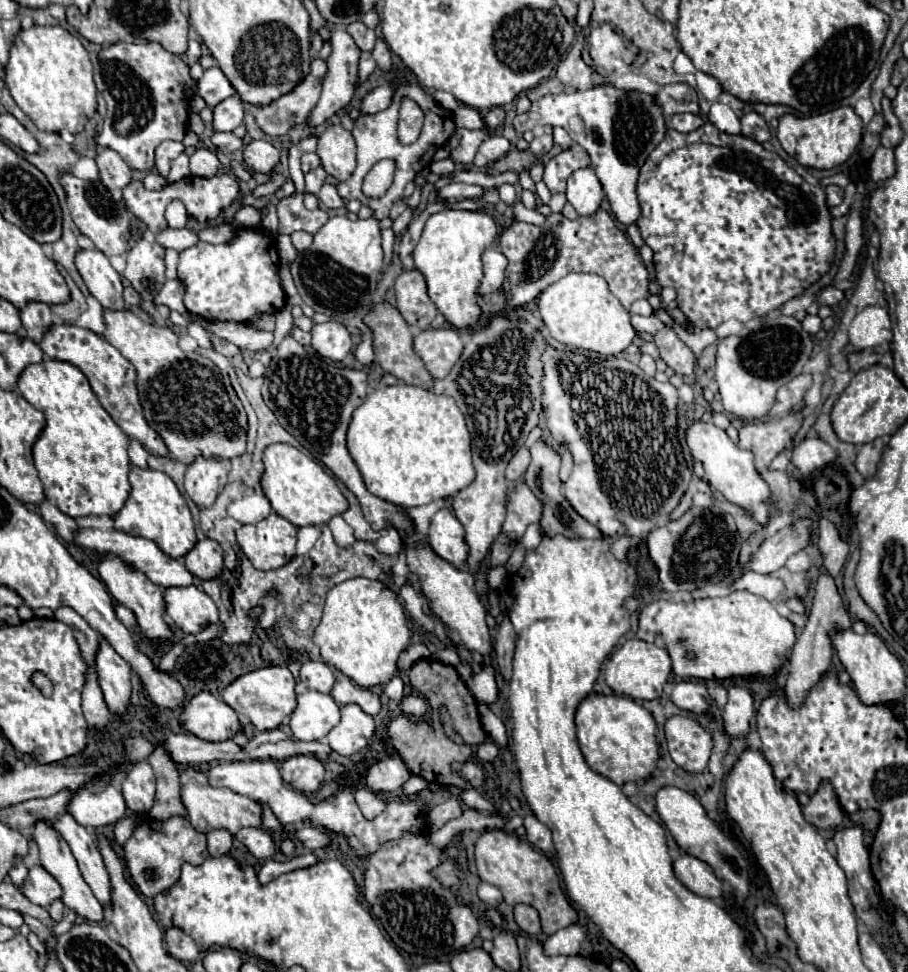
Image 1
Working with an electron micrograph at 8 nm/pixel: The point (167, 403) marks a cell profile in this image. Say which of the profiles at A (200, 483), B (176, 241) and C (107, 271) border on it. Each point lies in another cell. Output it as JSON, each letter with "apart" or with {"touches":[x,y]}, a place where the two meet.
{"A":{"touches":[209,456]},"B":"apart","C":{"touches":[113,308]}}

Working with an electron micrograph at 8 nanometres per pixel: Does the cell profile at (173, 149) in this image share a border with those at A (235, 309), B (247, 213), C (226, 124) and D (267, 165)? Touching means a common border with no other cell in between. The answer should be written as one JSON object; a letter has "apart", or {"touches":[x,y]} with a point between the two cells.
{"A":"apart","B":"apart","C":"apart","D":"apart"}

